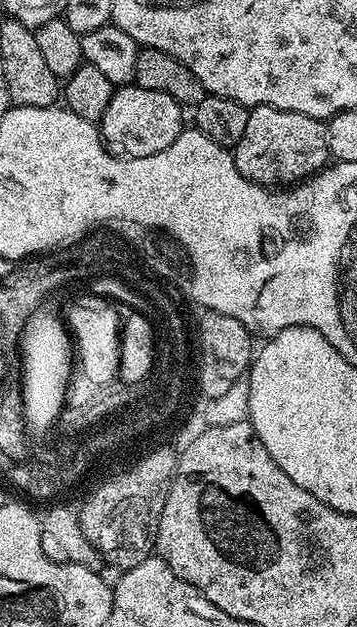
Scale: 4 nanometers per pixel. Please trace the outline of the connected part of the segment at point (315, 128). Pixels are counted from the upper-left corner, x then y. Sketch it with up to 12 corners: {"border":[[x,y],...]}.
{"border":[[250,109],[235,144],[252,184],[294,186],[328,167],[324,121]]}

